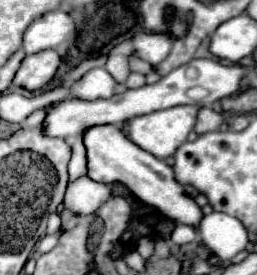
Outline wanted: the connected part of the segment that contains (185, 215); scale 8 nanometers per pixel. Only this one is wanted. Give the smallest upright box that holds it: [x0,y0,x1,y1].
[82,125,204,229]

